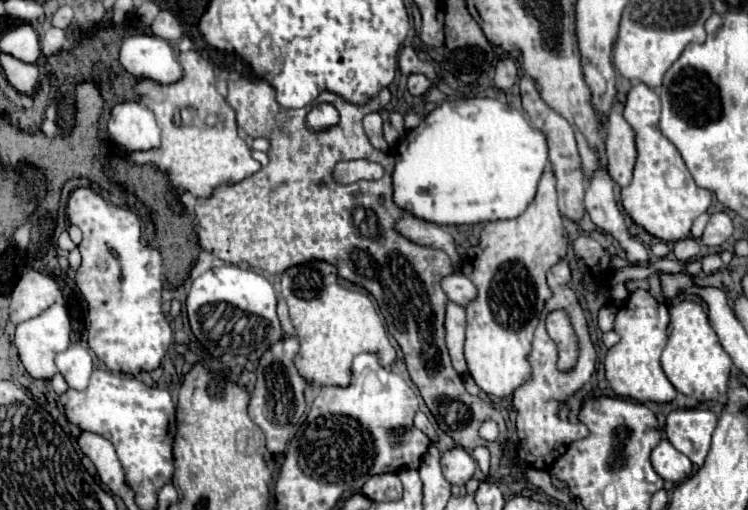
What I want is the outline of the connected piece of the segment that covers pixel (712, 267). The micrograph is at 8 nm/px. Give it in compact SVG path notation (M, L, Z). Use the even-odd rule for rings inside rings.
M708 254L706 258L702 258L702 272L704 274L714 274L722 268L722 260L718 254Z

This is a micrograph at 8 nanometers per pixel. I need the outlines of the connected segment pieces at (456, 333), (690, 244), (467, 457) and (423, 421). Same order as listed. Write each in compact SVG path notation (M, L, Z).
M448 302L444 328L446 328L446 344L448 344L448 350L450 350L452 366L456 368L456 372L460 376L466 376L468 374L464 357L466 310L460 304Z
M684 238L684 240L678 240L674 244L672 252L680 262L688 262L688 260L692 260L692 258L696 258L700 254L700 244L694 238Z
M462 446L450 448L440 458L444 478L454 486L464 486L476 472L476 460Z
M418 412L418 414L414 416L414 426L416 426L418 430L422 430L426 436L430 436L430 440L434 440L434 436L436 436L434 426L430 424L430 420L426 418L426 414L424 414L424 412Z

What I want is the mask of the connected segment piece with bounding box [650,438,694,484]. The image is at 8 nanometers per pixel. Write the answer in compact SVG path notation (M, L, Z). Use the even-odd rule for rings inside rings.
M666 438L650 454L652 468L668 482L682 482L692 474L692 462L680 454Z

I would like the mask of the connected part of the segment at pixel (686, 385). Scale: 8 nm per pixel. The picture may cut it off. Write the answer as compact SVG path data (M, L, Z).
M676 302L670 306L670 320L670 338L662 352L662 368L666 378L680 394L692 396L700 402L724 396L728 390L732 360L720 346L716 332L710 328L704 308L696 302Z

